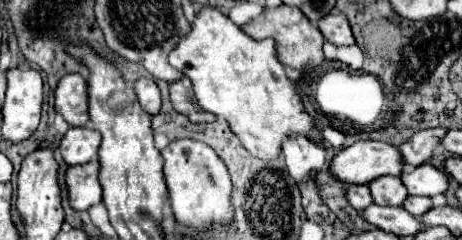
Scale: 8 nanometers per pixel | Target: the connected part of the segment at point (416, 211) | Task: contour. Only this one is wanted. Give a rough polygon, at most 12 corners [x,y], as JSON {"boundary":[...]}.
{"boundary":[[408,196],[402,204],[414,218],[432,208],[426,196]]}

